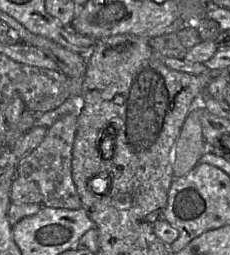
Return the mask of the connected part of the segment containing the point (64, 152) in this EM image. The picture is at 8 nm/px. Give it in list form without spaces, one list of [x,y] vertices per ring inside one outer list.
[[[78,100],[78,110],[76,110],[73,113],[64,115],[63,117],[58,119],[50,128],[48,128],[48,132],[47,132],[46,136],[44,137],[43,141],[37,146],[37,148],[31,154],[29,154],[26,158],[24,158],[18,166],[18,176],[19,177],[33,181],[38,185],[40,192],[42,194],[42,197],[43,197],[42,206],[47,206],[47,207],[51,207],[51,208],[62,208],[62,209],[68,209],[68,210],[77,210],[79,208],[81,208],[81,200],[77,193],[77,189],[76,189],[76,186],[75,186],[75,184],[73,182],[73,178],[72,178],[72,151],[73,151],[73,144],[74,144],[74,140],[75,140],[75,136],[76,136],[76,132],[77,132],[78,115],[79,115],[79,100]]]

